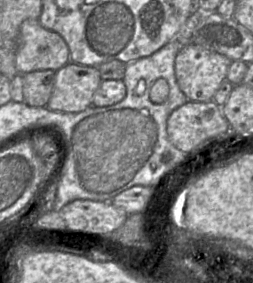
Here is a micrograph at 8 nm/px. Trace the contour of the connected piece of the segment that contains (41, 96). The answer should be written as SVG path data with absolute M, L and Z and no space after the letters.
M37 70L23 74L24 102L33 107L45 107L55 82L53 70Z

